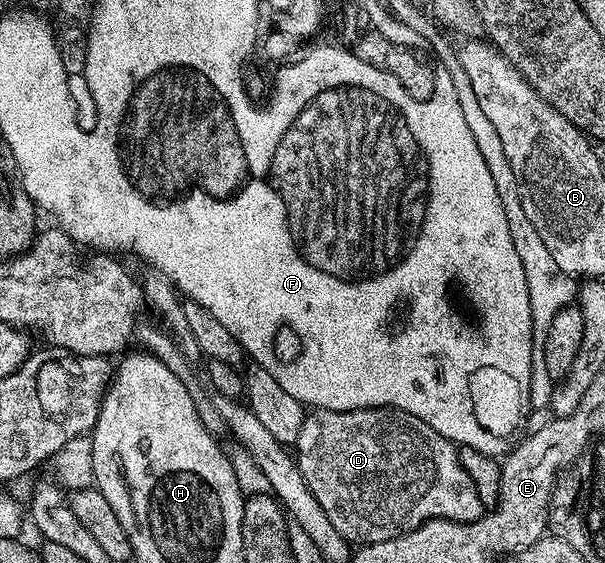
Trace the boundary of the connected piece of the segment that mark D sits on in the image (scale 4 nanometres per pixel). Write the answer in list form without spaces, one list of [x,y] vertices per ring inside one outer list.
[[[319,409],[306,416],[303,427],[299,431],[299,439],[295,446],[295,458],[307,487],[310,488],[315,499],[327,513],[332,525],[341,532],[347,542],[361,545],[374,545],[392,537],[403,535],[407,531],[417,529],[425,521],[434,521],[442,517],[447,521],[478,521],[483,516],[483,502],[477,489],[473,485],[467,471],[461,466],[458,446],[447,440],[439,431],[435,431],[423,419],[411,415],[407,411],[398,409]]]

